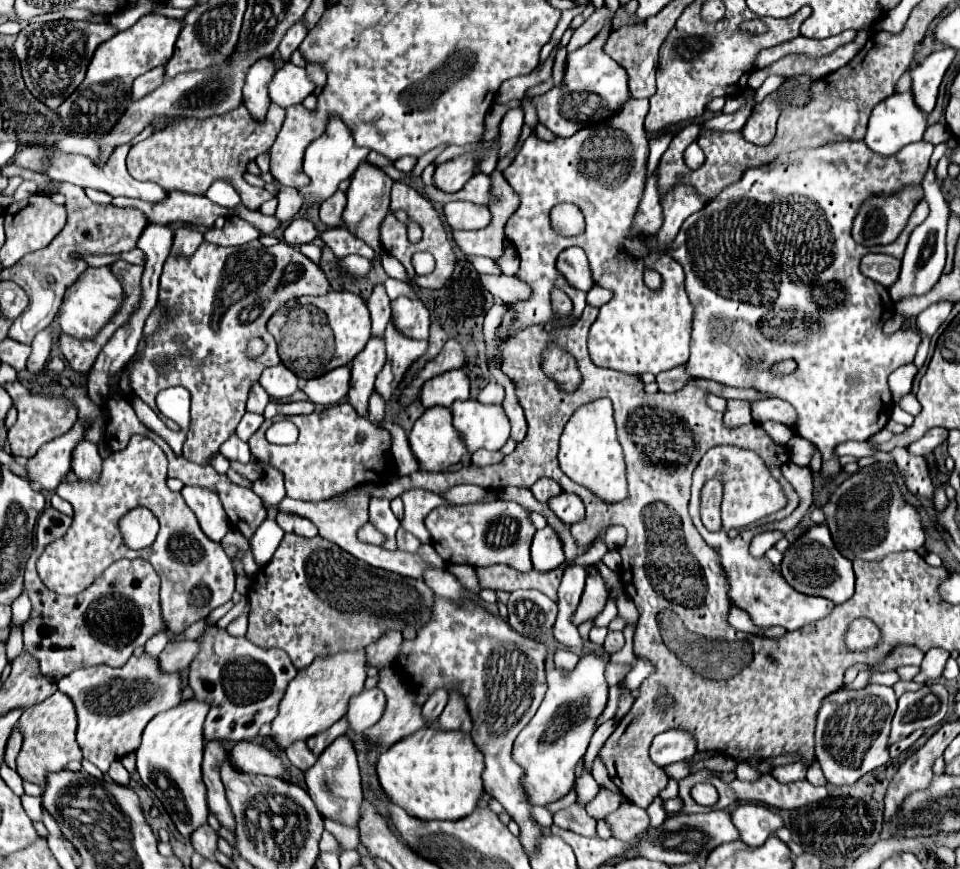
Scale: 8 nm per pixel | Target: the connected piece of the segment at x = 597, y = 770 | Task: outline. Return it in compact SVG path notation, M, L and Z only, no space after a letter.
M597 757L597 759L595 759L595 763L593 763L593 777L595 777L595 781L597 781L601 787L605 787L605 789L609 789L609 791L617 791L617 793L621 795L622 803L627 801L620 790L613 785L613 781L609 779L607 769L605 769L605 765L599 761L599 757Z

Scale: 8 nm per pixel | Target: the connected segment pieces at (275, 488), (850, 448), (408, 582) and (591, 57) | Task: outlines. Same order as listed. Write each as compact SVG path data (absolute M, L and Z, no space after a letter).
M255 459L255 463L265 469L265 477L253 481L251 483L251 491L257 493L265 501L265 505L269 505L267 507L269 509L269 515L275 515L275 511L277 511L275 505L285 497L283 473L277 467L269 465L269 463L263 463L263 461L257 461L257 459Z
M869 441L865 443L843 443L835 449L835 455L853 455L853 457L869 457L873 453L875 445L871 445Z
M285 533L273 559L267 563L267 567L261 567L257 577L251 581L249 601L251 615L245 637L249 637L249 641L261 649L283 649L293 665L303 669L311 665L317 655L333 655L339 651L367 647L377 643L391 629L403 631L405 625L417 625L417 613L419 625L425 625L425 621L431 617L435 595L423 579L401 577L397 573L365 565L323 537L305 539L295 533Z
M609 17L609 21L605 21L601 33L591 43L577 49L575 53L569 53L565 81L561 87L553 87L551 91L547 91L541 97L527 99L529 103L533 103L539 123L543 123L547 129L551 129L557 137L571 137L585 125L593 125L597 121L607 121L609 117L619 113L621 107L631 99L625 69L621 65L617 65L603 51L603 45L611 33L611 23L613 23L613 19Z

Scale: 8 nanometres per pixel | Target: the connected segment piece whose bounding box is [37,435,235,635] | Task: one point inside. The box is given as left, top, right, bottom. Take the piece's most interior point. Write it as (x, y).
(196, 576)

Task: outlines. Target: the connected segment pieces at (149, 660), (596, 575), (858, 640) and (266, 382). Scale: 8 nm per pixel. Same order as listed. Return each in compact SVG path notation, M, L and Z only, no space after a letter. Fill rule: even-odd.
M149 653L129 657L129 661L119 669L105 665L77 669L65 675L57 687L61 693L71 697L73 705L77 705L77 739L83 757L97 765L103 773L113 761L137 751L147 721L181 703L181 675L165 673L159 665L159 657Z
M593 571L587 577L587 585L585 585L581 603L577 607L577 613L573 615L573 623L581 625L587 619L595 619L601 613L607 597L609 597L609 589L607 589L605 579L601 577L599 571Z
M857 619L849 625L845 641L851 641L851 651L873 649L873 645L881 641L881 631L877 631L877 625L873 625L873 621Z
M283 363L265 369L261 379L259 379L259 383L273 399L291 397L297 391L297 377L295 377L295 373L291 373Z

